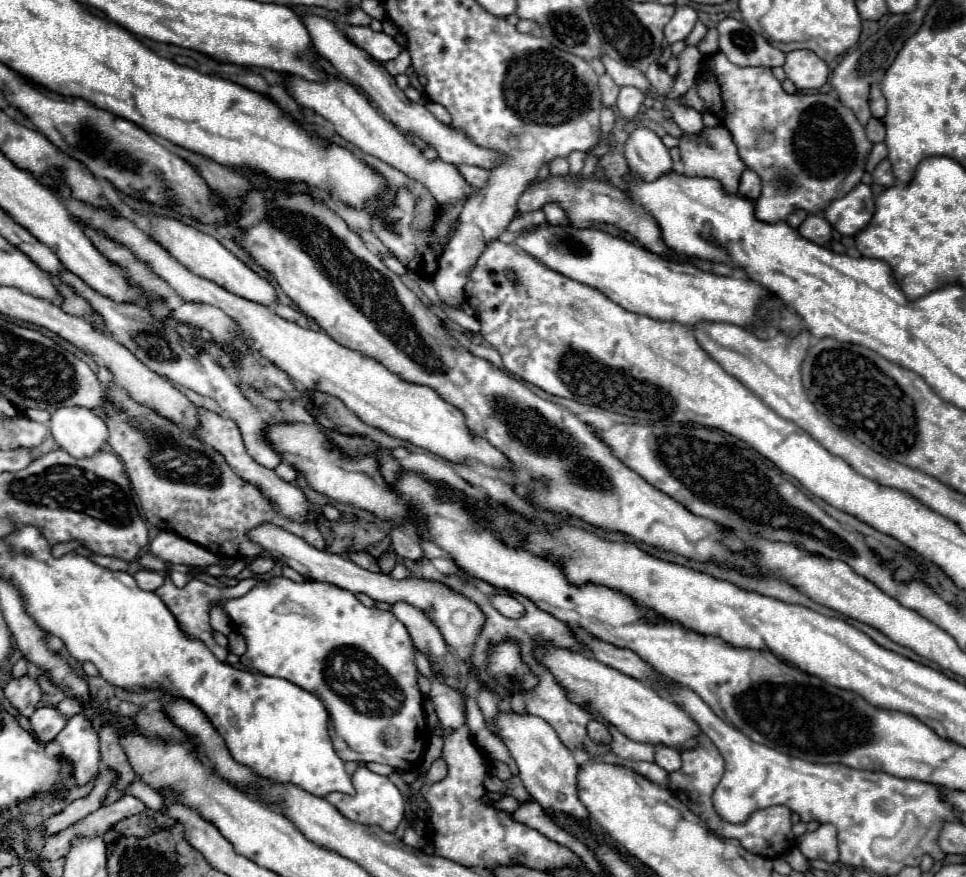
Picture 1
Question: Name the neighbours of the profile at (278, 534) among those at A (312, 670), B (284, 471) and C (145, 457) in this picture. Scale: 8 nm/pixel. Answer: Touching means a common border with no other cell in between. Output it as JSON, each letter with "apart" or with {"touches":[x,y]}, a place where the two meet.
{"A":{"touches":[331,584]},"B":"apart","C":{"touches":[284,530]}}

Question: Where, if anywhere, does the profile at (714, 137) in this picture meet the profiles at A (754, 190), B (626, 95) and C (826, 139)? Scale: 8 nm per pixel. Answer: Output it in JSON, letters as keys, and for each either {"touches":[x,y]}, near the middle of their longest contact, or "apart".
{"A":{"touches":[740,179]},"B":"apart","C":{"touches":[735,143]}}

